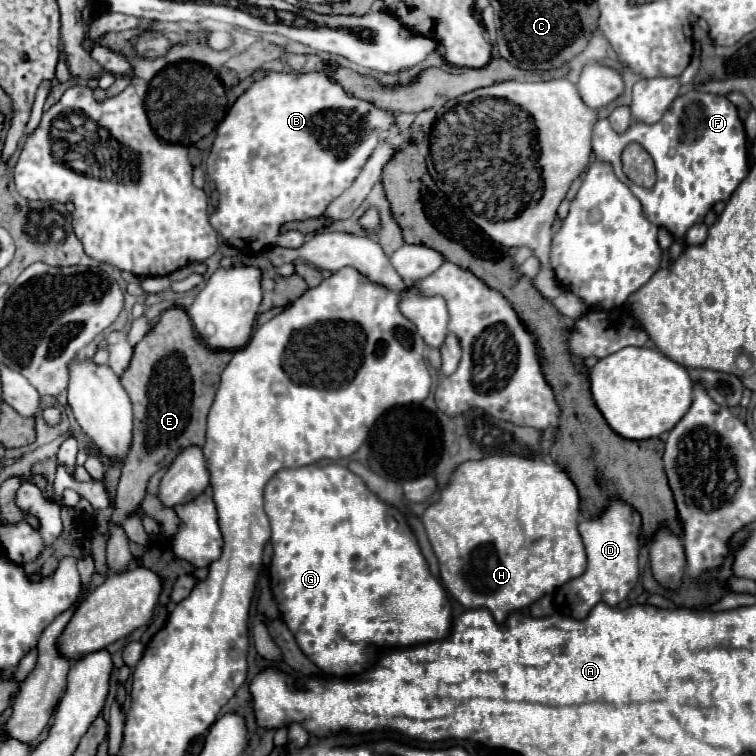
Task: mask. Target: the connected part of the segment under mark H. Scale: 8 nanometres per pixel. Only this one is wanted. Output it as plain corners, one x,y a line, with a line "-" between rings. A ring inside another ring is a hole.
538,452
496,454
482,460
462,462
446,488
440,490
438,502
422,514
428,540
440,564
440,578
452,598
466,608
486,608
498,624
518,610
528,608
560,584
584,574
586,552
578,534
580,498
568,472
558,464
548,464

